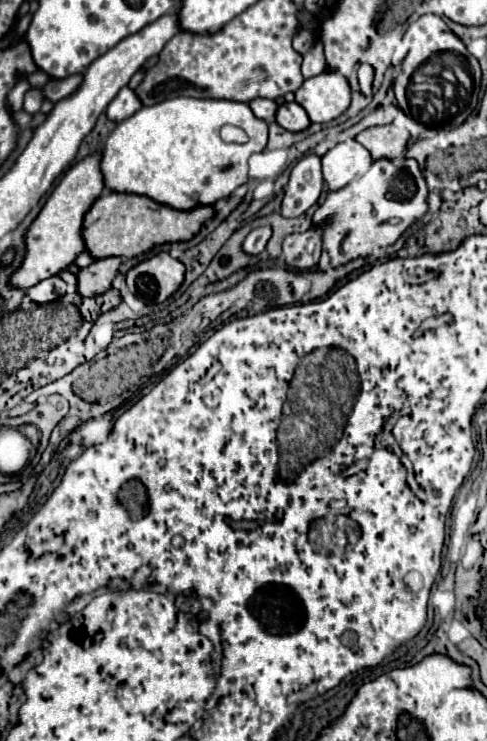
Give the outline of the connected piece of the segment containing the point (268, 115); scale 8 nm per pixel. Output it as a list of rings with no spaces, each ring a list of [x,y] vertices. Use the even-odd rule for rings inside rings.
[[[253,99],[253,101],[249,103],[249,107],[251,107],[251,111],[255,113],[255,117],[265,119],[267,123],[275,119],[277,103],[275,103],[275,101],[271,101],[271,99]]]

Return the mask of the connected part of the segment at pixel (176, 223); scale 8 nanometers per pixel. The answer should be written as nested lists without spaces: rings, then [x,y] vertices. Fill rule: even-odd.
[[[103,193],[87,211],[83,221],[83,241],[87,251],[95,259],[107,257],[137,257],[153,245],[169,241],[191,239],[205,219],[213,215],[211,207],[199,207],[199,211],[171,211],[153,199],[127,193]]]

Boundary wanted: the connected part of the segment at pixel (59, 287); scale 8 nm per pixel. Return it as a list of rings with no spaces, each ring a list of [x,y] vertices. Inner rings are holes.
[[[55,275],[55,277],[49,277],[49,279],[37,283],[35,287],[29,287],[25,293],[35,303],[51,303],[51,301],[61,299],[65,295],[65,289],[67,289],[67,285],[63,283],[63,279],[59,279]]]

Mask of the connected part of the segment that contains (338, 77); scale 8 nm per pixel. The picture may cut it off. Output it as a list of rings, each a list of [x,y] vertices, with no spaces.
[[[323,71],[317,77],[305,79],[295,91],[295,101],[307,111],[311,123],[329,123],[351,103],[349,83],[339,71]]]

